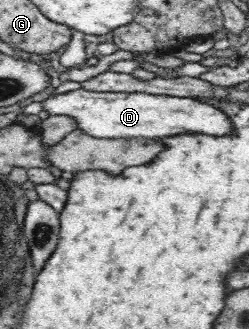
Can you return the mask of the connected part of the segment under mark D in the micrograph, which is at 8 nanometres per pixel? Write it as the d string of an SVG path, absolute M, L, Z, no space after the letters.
M80 88L50 96L42 102L50 116L70 117L89 136L102 139L141 138L156 139L180 133L204 133L209 136L233 134L228 114L198 98L152 95L144 92L97 92Z

